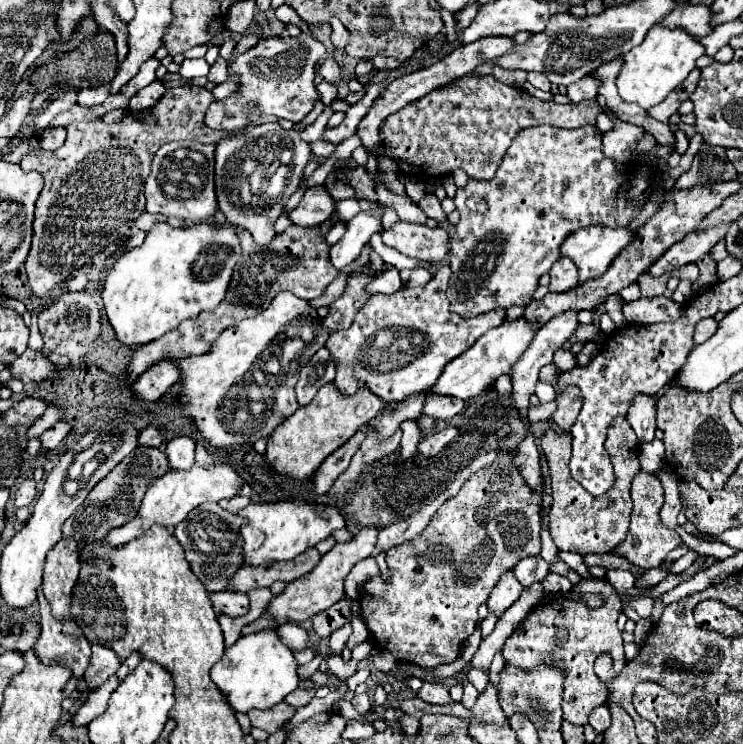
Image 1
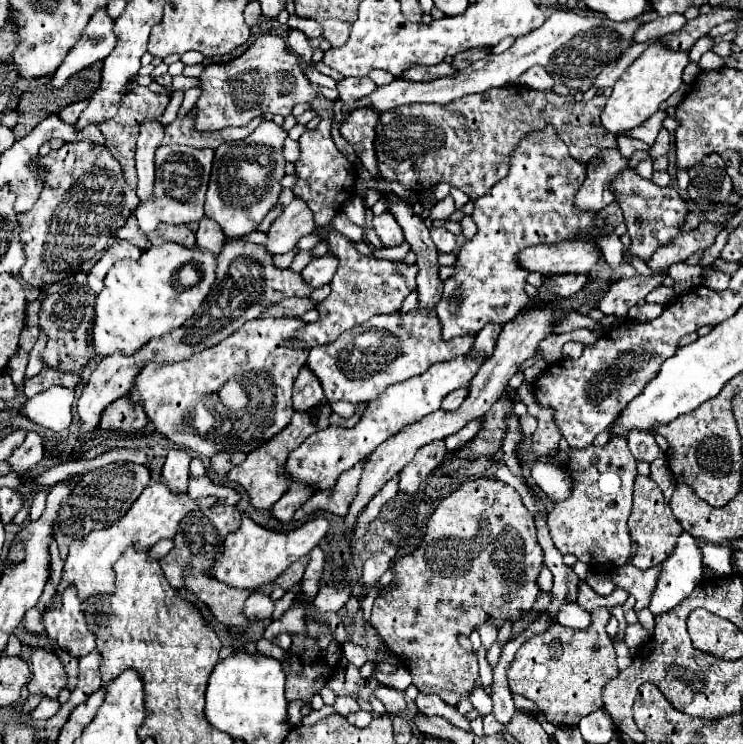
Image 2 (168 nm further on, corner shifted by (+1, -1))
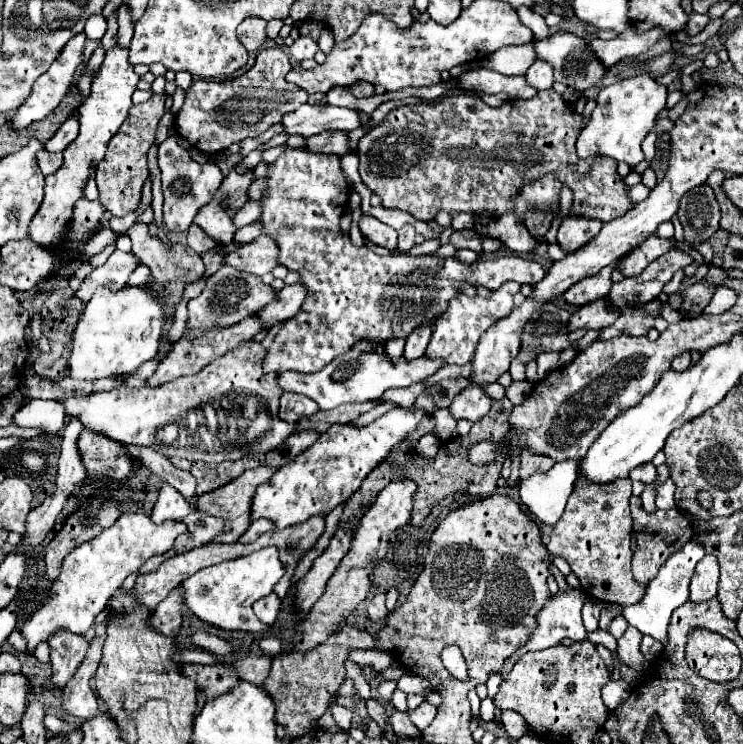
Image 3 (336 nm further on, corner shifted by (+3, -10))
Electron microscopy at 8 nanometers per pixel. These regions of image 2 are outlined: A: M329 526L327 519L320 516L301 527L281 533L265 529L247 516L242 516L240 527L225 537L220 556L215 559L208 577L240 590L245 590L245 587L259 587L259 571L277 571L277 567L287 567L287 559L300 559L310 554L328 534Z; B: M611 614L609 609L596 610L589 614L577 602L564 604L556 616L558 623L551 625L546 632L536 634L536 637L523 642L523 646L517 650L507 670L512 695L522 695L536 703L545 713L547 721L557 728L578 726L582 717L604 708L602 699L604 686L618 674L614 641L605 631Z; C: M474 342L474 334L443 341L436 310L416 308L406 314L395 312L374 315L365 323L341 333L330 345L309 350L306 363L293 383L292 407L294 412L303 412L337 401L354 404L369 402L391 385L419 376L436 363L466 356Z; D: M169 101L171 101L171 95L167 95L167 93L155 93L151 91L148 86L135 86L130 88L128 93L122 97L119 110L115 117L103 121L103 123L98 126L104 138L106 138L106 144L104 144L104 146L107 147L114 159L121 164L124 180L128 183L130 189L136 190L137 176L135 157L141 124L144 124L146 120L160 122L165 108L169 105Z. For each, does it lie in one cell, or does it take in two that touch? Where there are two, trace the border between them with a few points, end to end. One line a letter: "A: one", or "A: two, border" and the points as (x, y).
A: one
B: two, border (591, 614), (591, 622), (581, 629), (571, 628), (558, 622)
C: two, border (304, 366), (320, 382), (326, 402)
D: one

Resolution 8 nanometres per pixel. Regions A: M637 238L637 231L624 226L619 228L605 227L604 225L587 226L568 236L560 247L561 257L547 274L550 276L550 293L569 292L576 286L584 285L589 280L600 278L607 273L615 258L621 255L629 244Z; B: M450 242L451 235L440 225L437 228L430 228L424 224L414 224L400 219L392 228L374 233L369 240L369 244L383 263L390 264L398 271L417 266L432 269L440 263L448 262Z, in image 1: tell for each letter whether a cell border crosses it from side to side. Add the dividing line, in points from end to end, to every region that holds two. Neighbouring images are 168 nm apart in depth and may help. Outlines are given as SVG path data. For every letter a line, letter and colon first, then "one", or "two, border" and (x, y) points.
A: two, border (561, 255), (566, 256), (575, 266), (579, 284)
B: two, border (381, 233), (380, 239), (384, 243), (407, 256), (427, 261), (432, 267)

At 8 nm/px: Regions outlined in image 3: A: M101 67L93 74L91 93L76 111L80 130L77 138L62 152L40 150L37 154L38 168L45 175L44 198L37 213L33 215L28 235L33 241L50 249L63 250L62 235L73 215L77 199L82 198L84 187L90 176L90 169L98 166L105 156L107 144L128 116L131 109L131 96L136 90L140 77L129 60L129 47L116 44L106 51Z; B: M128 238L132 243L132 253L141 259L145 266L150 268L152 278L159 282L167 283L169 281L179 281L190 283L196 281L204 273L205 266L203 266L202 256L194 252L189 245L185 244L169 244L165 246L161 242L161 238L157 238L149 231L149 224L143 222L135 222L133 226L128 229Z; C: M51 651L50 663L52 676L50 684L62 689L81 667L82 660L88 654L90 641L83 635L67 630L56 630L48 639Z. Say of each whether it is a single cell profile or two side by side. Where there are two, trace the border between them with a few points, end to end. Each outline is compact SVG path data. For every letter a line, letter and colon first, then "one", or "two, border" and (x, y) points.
A: two, border (62, 153), (62, 163), (56, 170), (45, 176)
B: one
C: one

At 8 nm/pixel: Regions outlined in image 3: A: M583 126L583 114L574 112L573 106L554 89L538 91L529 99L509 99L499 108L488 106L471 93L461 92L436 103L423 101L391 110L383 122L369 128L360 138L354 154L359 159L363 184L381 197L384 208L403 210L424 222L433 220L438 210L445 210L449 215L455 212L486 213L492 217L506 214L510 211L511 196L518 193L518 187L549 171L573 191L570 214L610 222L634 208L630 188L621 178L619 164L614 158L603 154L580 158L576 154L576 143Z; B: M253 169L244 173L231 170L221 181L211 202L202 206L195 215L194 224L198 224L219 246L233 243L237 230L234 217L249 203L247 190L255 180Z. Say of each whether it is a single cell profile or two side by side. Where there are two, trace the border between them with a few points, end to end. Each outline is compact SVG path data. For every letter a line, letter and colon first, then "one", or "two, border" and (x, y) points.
A: one
B: one

